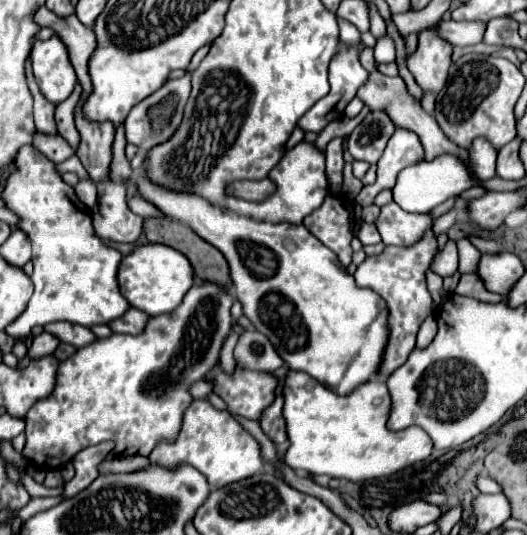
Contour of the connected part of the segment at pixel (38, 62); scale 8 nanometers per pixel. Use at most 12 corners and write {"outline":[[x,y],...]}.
{"outline":[[59,36],[35,40],[31,66],[51,104],[77,76]]}

